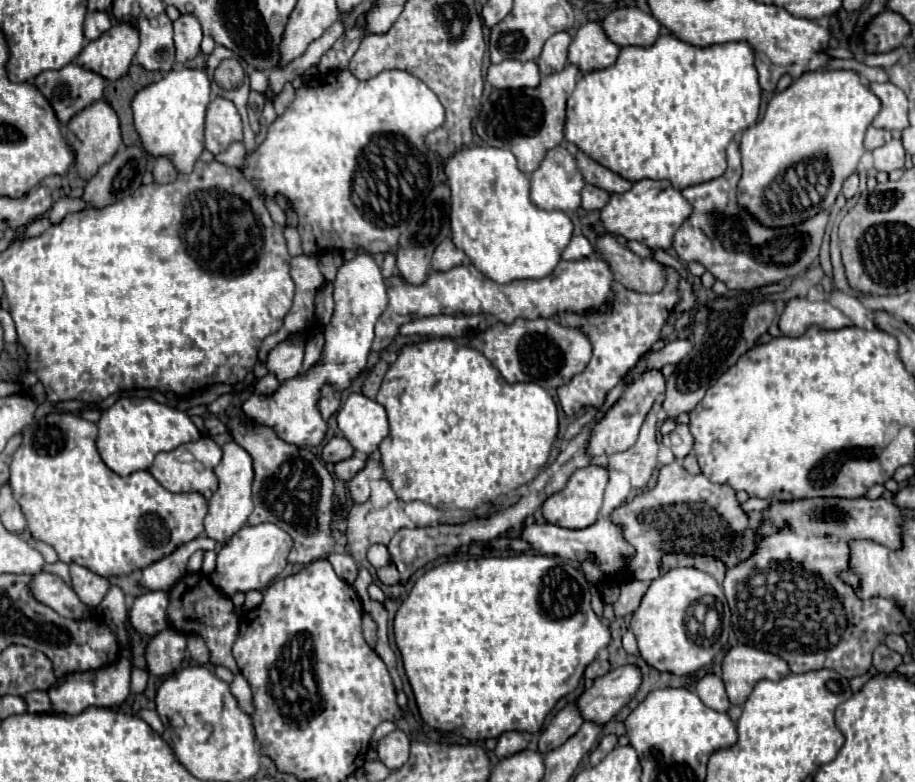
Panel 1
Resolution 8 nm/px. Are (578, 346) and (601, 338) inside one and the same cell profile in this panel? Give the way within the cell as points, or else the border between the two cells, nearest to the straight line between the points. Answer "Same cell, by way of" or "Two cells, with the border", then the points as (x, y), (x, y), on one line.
Two cells, with the border (566, 384), (569, 384), (576, 374), (580, 374), (580, 372), (586, 369), (586, 366), (592, 359), (593, 346), (583, 330), (562, 326), (557, 318)

